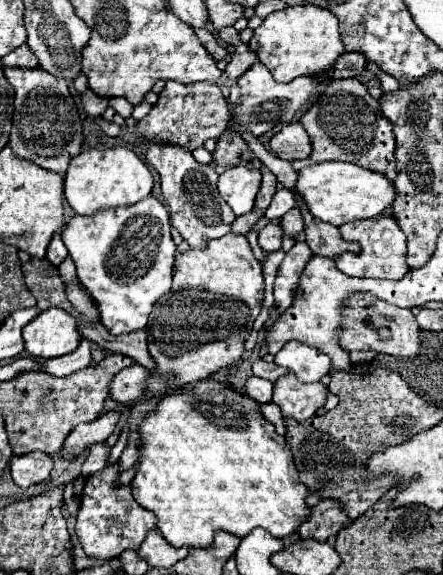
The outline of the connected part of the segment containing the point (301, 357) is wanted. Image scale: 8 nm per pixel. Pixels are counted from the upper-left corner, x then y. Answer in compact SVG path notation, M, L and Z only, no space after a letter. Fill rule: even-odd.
M294 340L284 344L284 348L274 356L274 362L294 372L302 382L318 382L330 372L328 356L322 356L322 352Z

